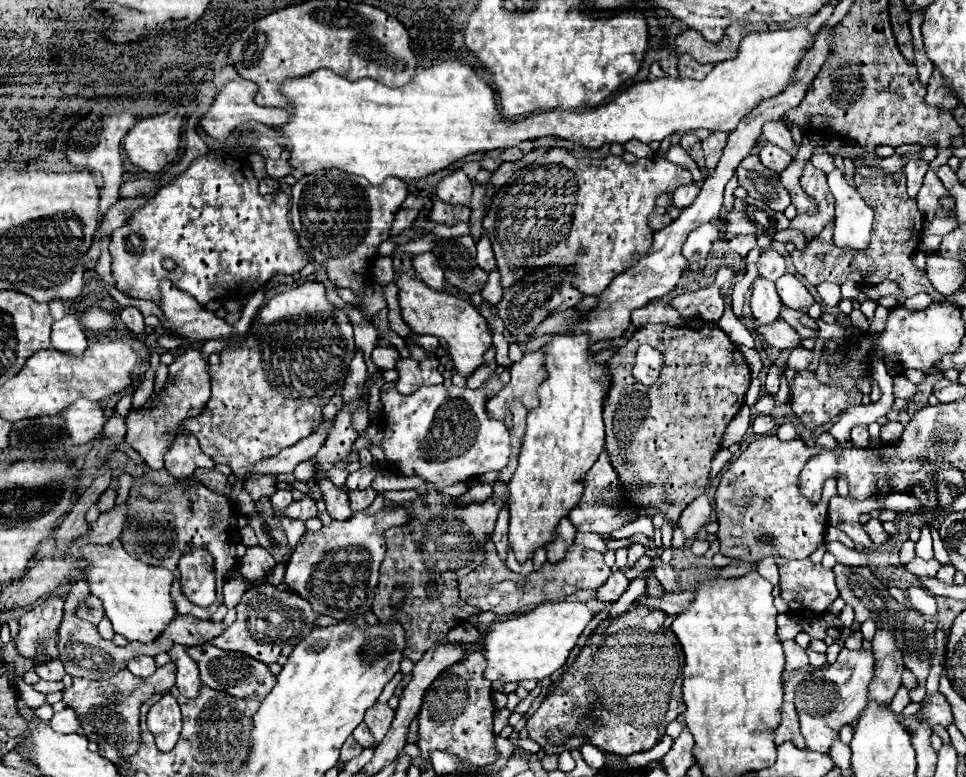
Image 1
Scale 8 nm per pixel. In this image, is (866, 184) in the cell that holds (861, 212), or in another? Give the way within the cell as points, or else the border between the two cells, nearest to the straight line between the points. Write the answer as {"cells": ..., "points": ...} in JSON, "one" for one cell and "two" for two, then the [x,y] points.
{"cells":"two","points":[[834,222],[833,241],[837,247],[860,251],[869,246],[874,223],[874,211],[861,197],[856,187]]}

